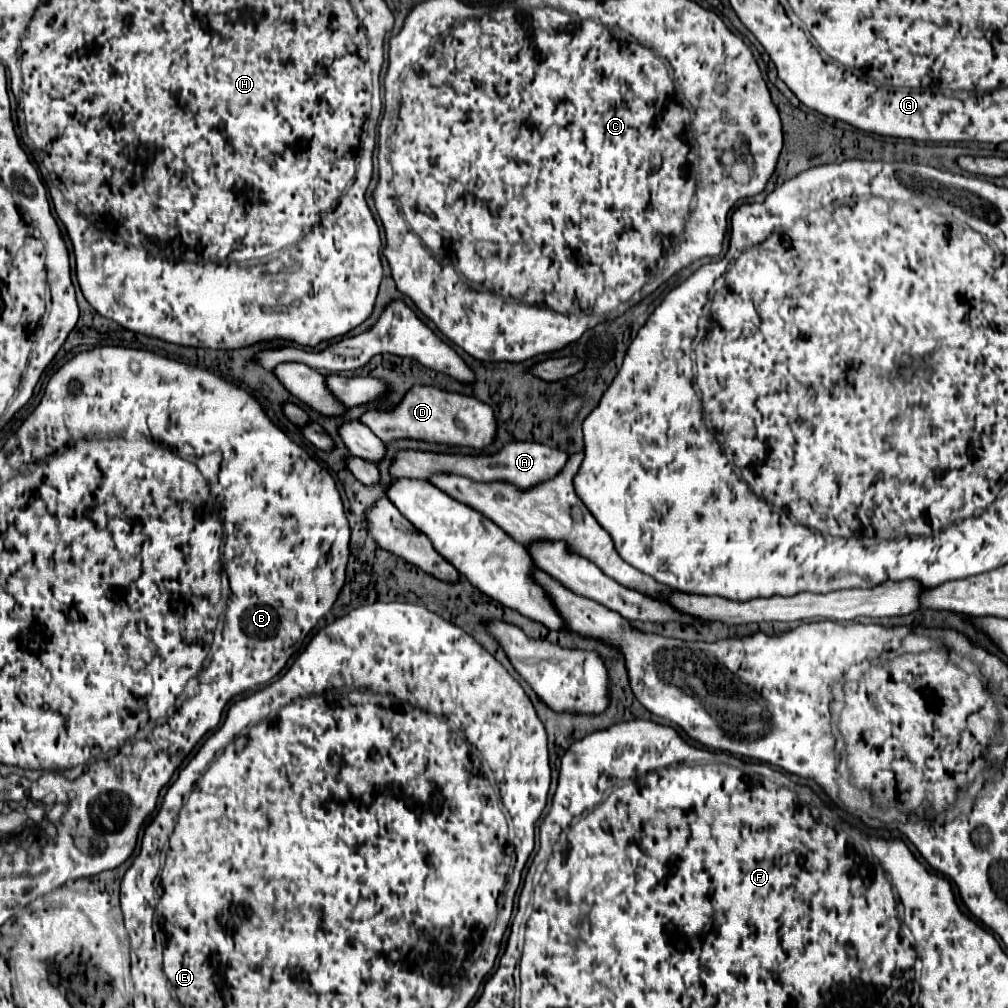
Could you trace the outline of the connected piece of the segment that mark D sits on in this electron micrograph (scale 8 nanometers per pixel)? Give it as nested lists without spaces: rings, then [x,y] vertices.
[[[412,386],[402,402],[392,410],[370,408],[360,416],[360,422],[366,424],[382,442],[394,438],[418,438],[426,442],[444,442],[450,446],[472,446],[476,450],[486,448],[494,440],[496,432],[496,420],[490,406],[472,396],[444,392],[430,386]]]

